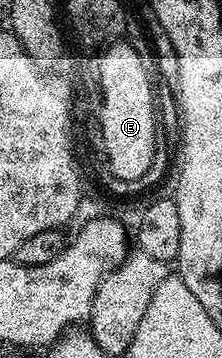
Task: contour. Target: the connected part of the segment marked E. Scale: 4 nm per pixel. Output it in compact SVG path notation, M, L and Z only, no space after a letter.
M112 42L100 56L100 96L104 105L100 108L100 136L104 139L104 152L108 155L107 171L120 179L140 179L155 160L156 104L152 101L152 80L148 77L145 57L140 56L127 42Z

